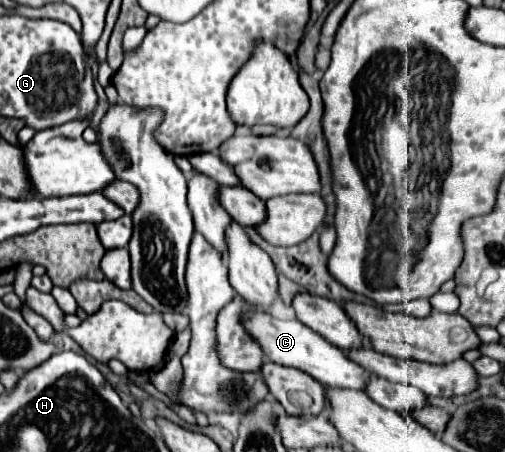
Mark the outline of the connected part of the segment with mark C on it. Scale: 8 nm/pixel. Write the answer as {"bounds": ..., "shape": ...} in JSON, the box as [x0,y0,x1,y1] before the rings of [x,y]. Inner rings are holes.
{"bounds":[245,304,373,390],"shape":[[[274,304],[269,312],[251,312],[245,316],[247,332],[263,346],[265,356],[281,366],[297,368],[309,376],[313,376],[317,382],[329,388],[349,388],[349,390],[365,390],[369,380],[373,378],[371,372],[367,372],[363,366],[355,364],[347,358],[343,350],[327,342],[323,336],[315,334],[309,326],[301,324],[294,316],[292,306],[279,306]]]}

